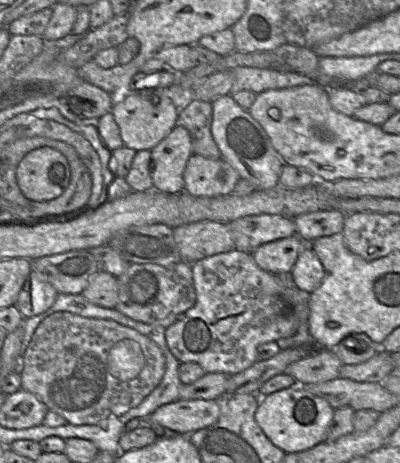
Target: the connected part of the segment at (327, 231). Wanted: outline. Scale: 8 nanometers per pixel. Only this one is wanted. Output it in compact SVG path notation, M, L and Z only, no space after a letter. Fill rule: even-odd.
M340 210L317 211L294 218L296 234L305 242L342 233L346 214Z

